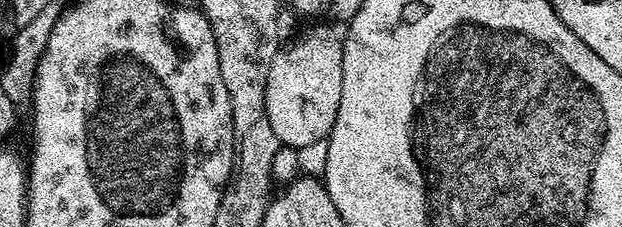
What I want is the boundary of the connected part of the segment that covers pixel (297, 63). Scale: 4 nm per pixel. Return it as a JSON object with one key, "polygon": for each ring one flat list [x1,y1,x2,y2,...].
{"polygon":[[314,26,288,48,279,49,268,72,265,103,279,145,298,149,325,141,339,112,345,50,341,35,328,26]]}

